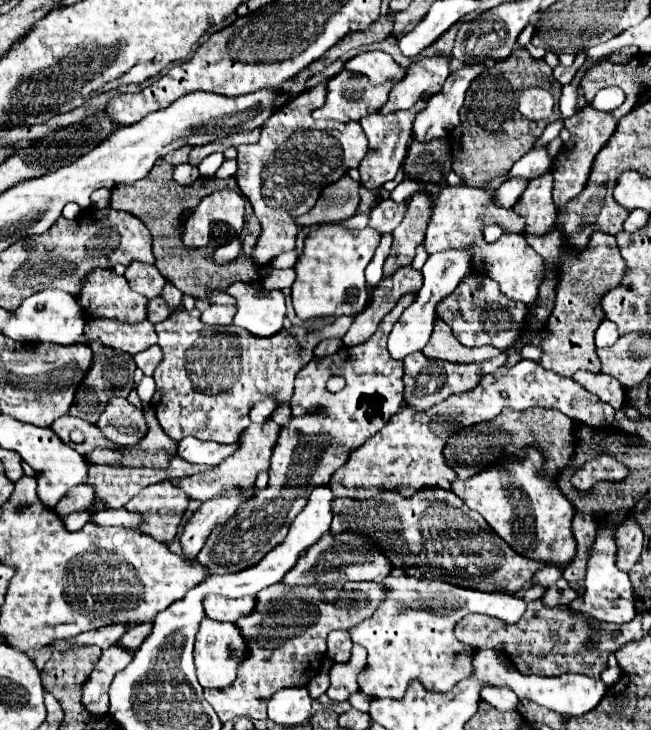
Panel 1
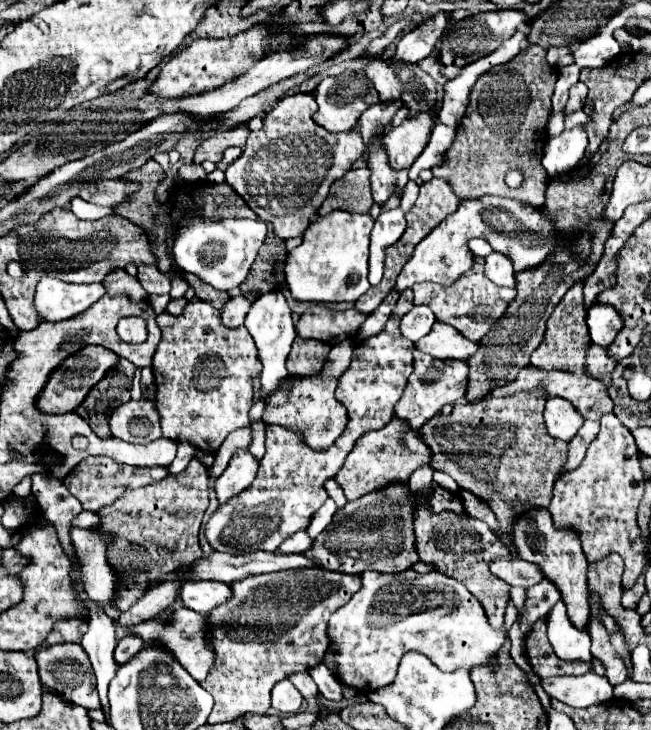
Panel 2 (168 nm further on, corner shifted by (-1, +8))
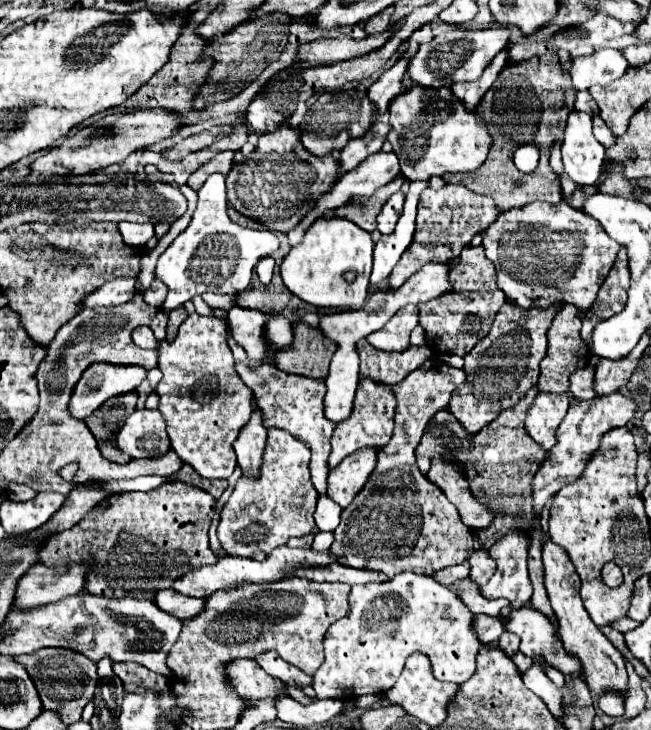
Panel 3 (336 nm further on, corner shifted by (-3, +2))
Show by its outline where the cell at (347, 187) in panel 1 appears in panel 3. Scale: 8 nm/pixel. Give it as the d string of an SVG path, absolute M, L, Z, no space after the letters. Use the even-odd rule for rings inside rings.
M398 176L394 178L394 182L390 182L388 186L382 186L378 188L370 198L360 198L360 200L354 200L350 202L348 206L342 206L338 210L334 210L334 214L338 218L346 218L354 224L358 224L362 230L368 230L368 232L374 232L376 230L376 216L378 212L382 210L382 206L386 204L386 200L398 192L402 188L402 184L406 182L404 176Z

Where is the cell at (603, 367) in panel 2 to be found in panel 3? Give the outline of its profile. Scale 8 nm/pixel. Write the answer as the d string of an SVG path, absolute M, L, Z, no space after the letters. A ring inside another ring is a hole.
M584 366L582 370L576 370L570 376L570 394L574 398L582 400L590 400L594 398L594 390L592 390L592 382L594 382L594 368L592 366Z

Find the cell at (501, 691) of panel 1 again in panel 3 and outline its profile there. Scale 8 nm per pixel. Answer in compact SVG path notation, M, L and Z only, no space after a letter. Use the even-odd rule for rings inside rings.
M402 572L396 578L402 578L404 584L400 584L400 580L388 580L384 584L352 586L348 600L350 610L356 612L350 614L348 610L344 618L328 628L324 638L326 660L312 680L318 700L354 700L358 696L390 690L390 686L398 680L406 658L414 652L422 652L430 658L434 678L442 682L464 684L474 674L478 656L478 638L472 628L474 614L450 588L438 584L430 576ZM380 588L398 588L398 618L384 622L376 622L372 618L370 606L376 604L376 598L380 598Z

